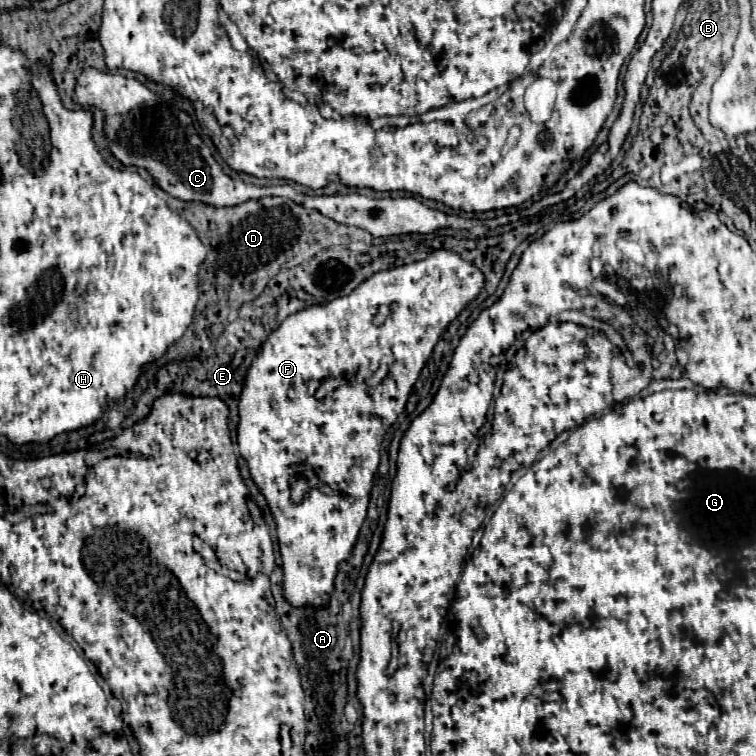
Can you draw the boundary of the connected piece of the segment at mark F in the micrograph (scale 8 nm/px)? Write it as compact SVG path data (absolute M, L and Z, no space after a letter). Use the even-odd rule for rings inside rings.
M441 249L429 255L429 259L371 275L351 295L307 307L287 317L279 325L279 329L275 329L261 345L247 373L239 401L239 447L249 465L253 481L267 497L277 523L285 575L283 593L289 603L321 603L321 599L329 599L337 567L351 555L351 549L367 515L383 435L405 411L409 393L441 333L479 295L483 283L485 277L475 265L463 261L453 251ZM381 303L389 307L389 317L383 325L373 325L373 315L377 313L377 307ZM383 361L389 365L389 377L385 377L379 387L369 389L367 379ZM349 375L355 377L349 385L333 389L323 399L315 399L315 391L325 377ZM295 467L315 471L319 481L331 487L331 493L327 495L319 489L311 489L305 501L295 503L289 491L291 483L299 477L301 471Z

